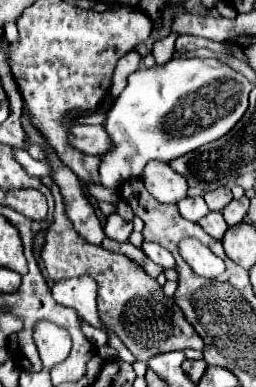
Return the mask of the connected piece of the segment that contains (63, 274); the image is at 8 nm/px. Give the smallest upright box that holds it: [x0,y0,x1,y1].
[40,178,202,362]

